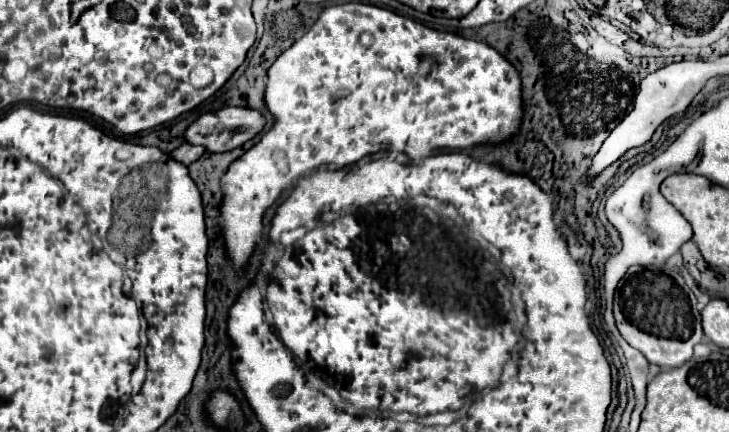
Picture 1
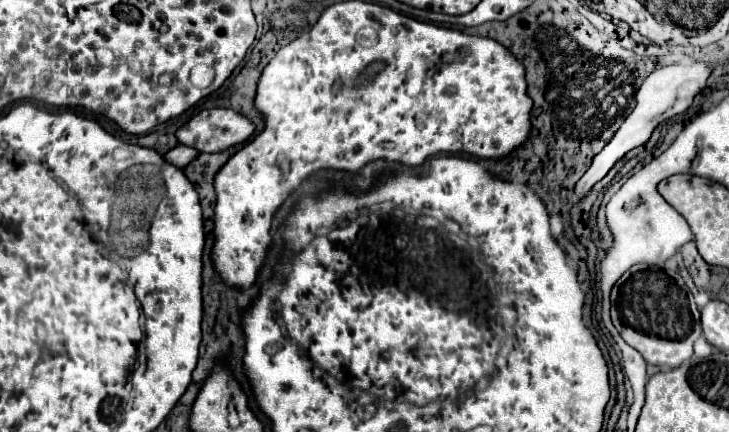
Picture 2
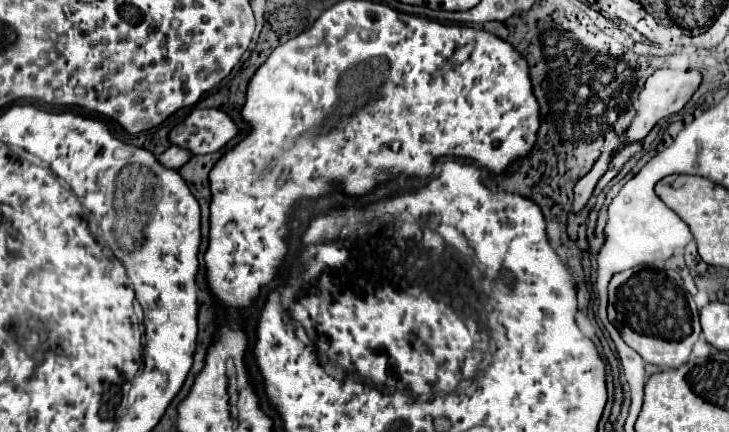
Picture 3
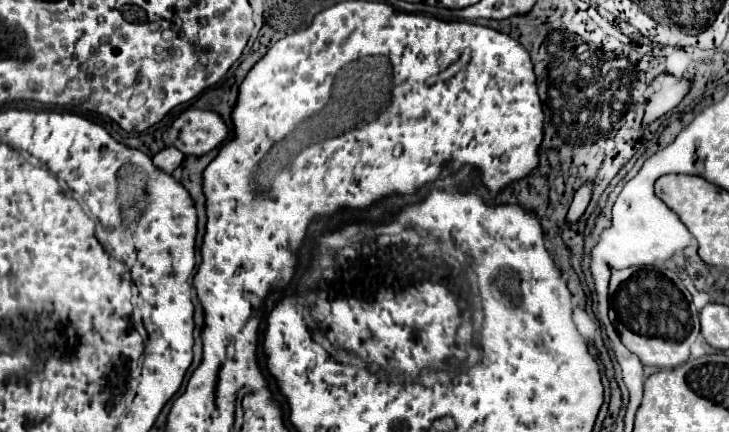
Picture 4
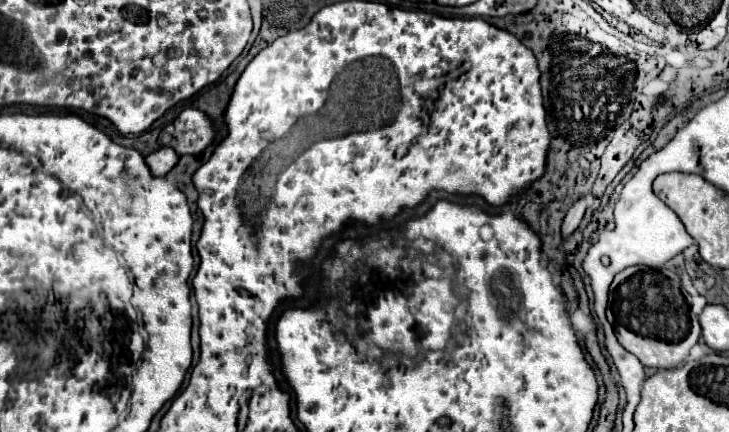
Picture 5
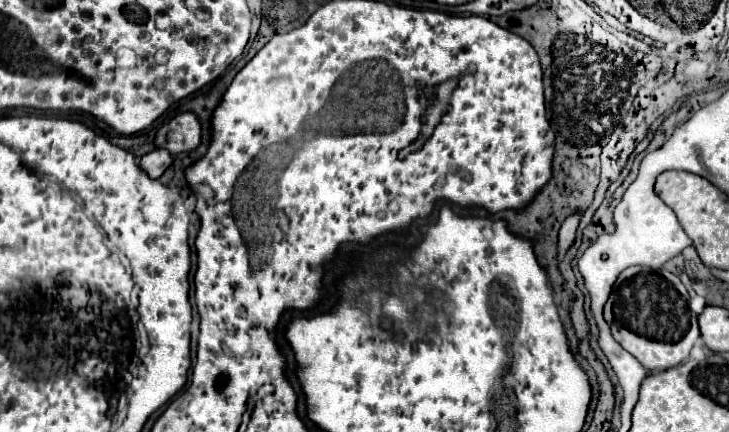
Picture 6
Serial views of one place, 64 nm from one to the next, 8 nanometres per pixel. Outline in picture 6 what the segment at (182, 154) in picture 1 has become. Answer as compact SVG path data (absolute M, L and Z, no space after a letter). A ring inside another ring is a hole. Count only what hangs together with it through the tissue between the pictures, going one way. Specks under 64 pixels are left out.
M160 148L160 150L154 150L154 152L146 154L146 156L142 156L140 166L148 172L150 178L160 178L166 172L166 168L172 164L172 160L174 160L172 154L168 150Z

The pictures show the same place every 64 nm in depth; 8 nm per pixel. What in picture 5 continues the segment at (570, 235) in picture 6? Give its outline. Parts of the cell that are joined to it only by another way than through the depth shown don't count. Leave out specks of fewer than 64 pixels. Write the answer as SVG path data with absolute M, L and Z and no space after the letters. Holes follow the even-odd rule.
M580 198L576 204L572 204L572 208L568 210L568 214L566 214L566 218L564 218L562 236L570 236L570 234L578 228L578 224L580 224L584 212L586 212L586 198Z

